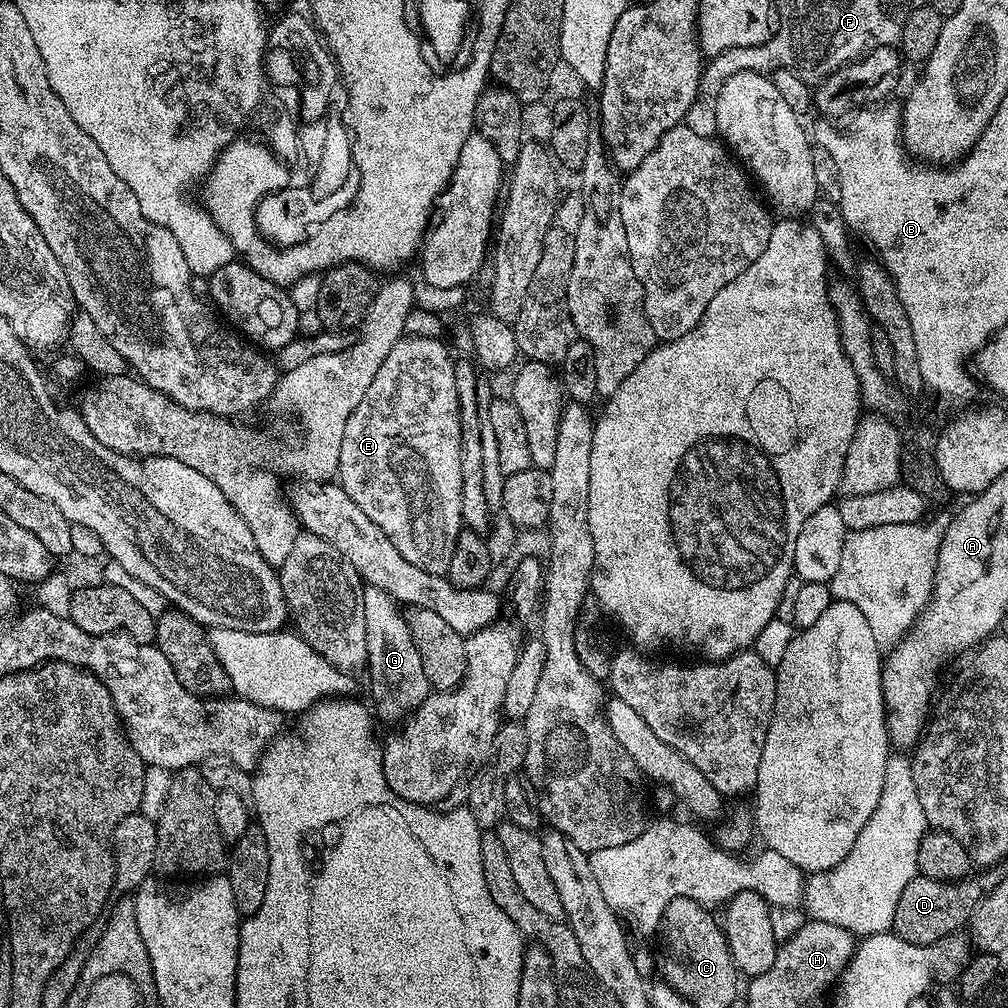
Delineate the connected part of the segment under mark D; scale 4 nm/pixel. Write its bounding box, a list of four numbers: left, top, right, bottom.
[892,870,1001,946]

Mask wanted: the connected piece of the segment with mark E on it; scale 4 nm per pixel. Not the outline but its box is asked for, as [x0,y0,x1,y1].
[338,335,465,575]

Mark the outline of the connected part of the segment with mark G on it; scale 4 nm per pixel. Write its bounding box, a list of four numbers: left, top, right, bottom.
[364,586,430,722]

